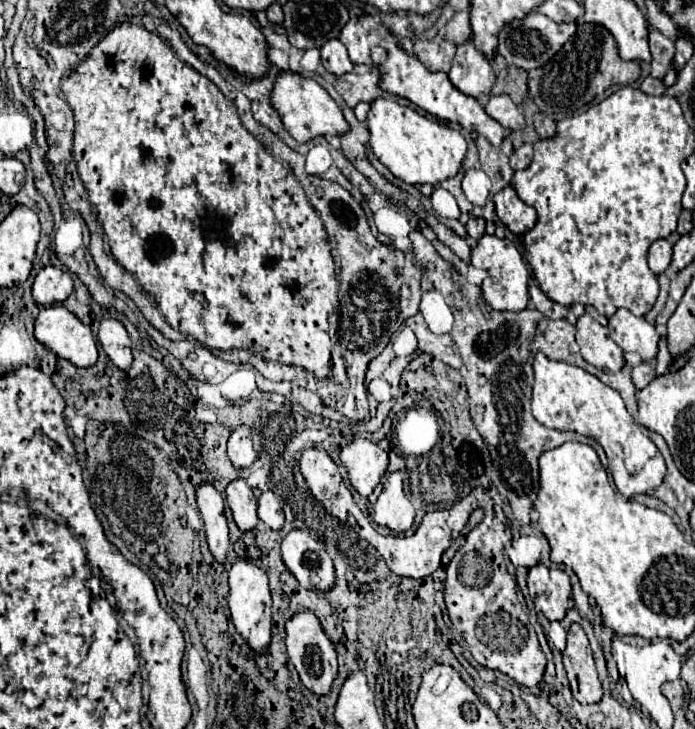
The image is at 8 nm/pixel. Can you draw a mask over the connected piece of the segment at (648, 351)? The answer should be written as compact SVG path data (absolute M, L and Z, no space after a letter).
M617 310L609 318L607 328L609 328L609 336L625 352L637 352L645 362L657 356L659 334L655 326L649 324L645 318L633 316L629 310Z

